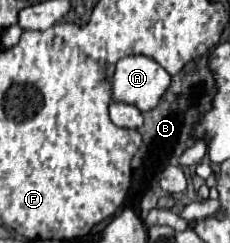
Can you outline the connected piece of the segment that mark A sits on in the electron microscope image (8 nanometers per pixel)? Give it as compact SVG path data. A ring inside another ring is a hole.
M129 55L117 61L113 75L113 99L151 111L167 91L171 75L147 55Z

